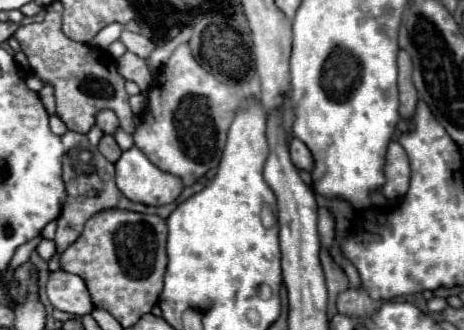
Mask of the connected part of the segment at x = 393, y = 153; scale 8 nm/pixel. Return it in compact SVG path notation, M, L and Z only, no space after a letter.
M392 141L388 147L384 173L386 173L386 185L382 187L382 195L386 199L396 199L406 195L410 183L410 163L404 147L396 141Z

